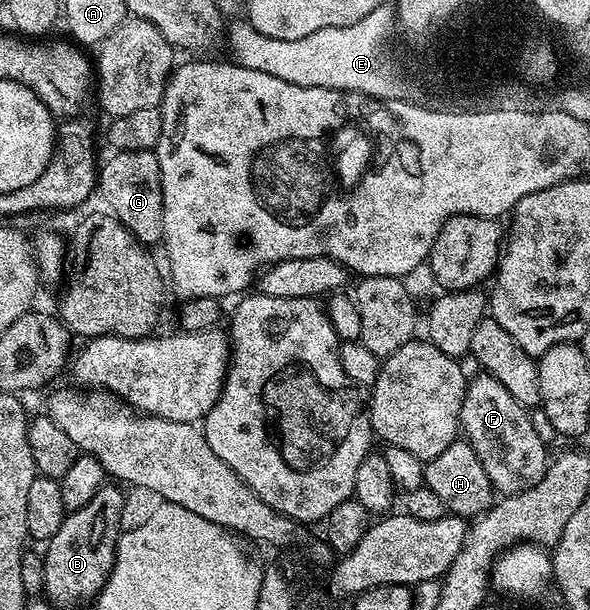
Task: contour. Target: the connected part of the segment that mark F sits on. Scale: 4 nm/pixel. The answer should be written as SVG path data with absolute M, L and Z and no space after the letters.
M483 372L477 375L469 381L462 400L460 429L463 437L474 448L478 460L482 460L482 468L486 468L486 476L490 476L490 484L497 495L525 492L538 484L547 472L549 447L538 440L531 413L520 406L494 376Z

